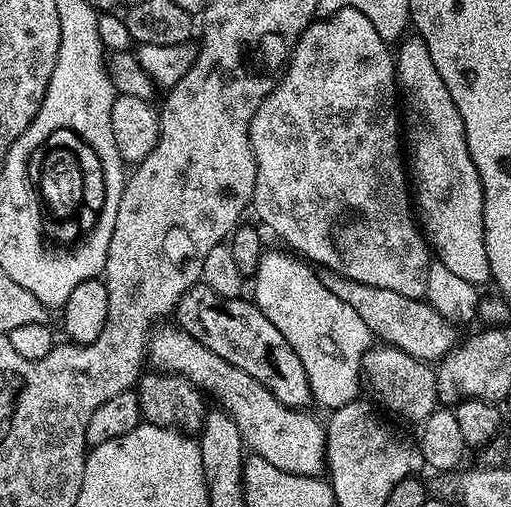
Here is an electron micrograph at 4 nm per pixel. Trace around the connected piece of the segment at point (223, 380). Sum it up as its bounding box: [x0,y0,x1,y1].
[147,324,327,478]

